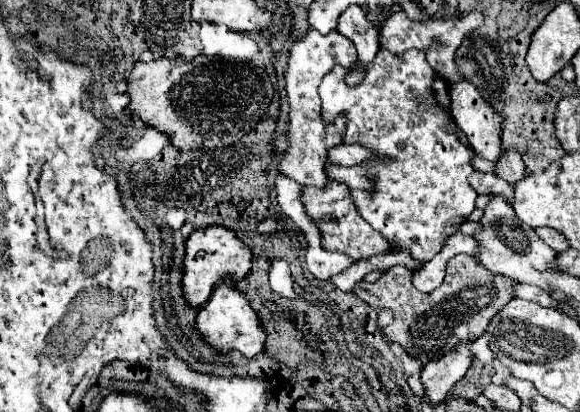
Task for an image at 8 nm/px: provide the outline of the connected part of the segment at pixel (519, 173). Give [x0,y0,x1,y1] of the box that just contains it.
[495,149,527,185]

